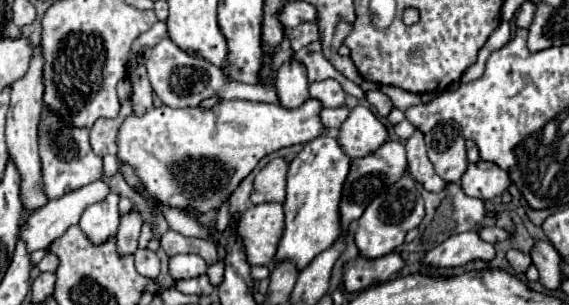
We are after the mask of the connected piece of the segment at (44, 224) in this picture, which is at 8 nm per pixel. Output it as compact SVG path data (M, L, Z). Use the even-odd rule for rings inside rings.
M98 179L98 181L90 183L90 185L84 185L84 187L76 189L76 191L70 191L70 193L58 197L58 199L48 201L48 205L44 205L44 209L38 209L36 213L32 213L32 215L26 219L26 223L22 225L22 231L20 231L20 237L26 241L28 253L32 253L32 251L36 251L36 249L48 249L54 239L62 237L68 227L72 227L72 225L76 225L76 223L80 221L80 215L82 215L82 211L84 211L88 205L102 201L108 193L110 193L108 183L104 183L102 179Z

